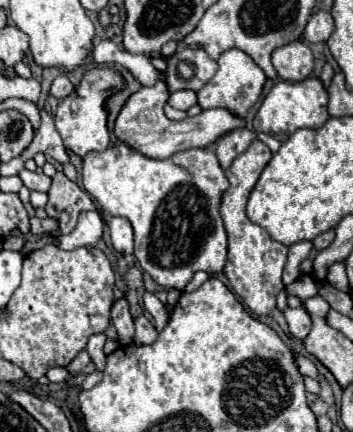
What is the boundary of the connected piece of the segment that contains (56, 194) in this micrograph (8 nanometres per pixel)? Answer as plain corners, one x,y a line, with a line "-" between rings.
56,172
56,176
52,178
52,186
48,190
46,212
50,218
58,222
62,234
70,234
70,230
74,230
80,212
94,208
96,206
90,200
90,196
82,188
78,188
76,182
68,180
64,172

